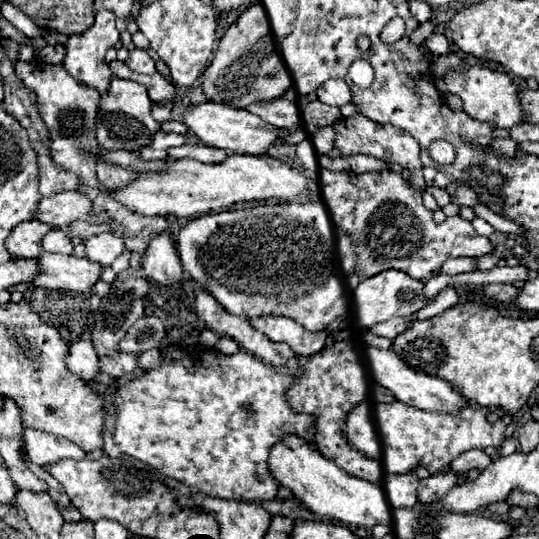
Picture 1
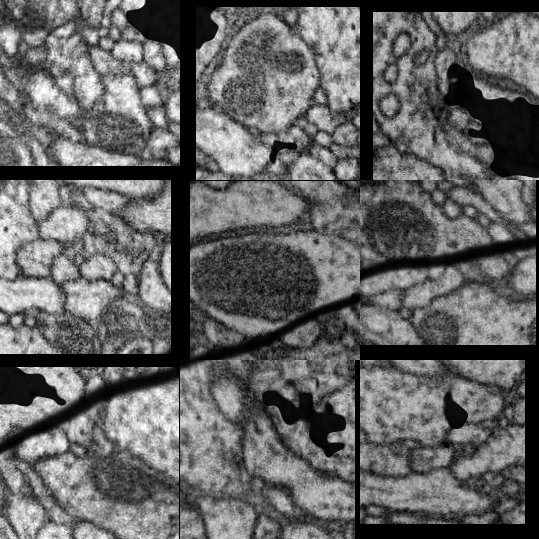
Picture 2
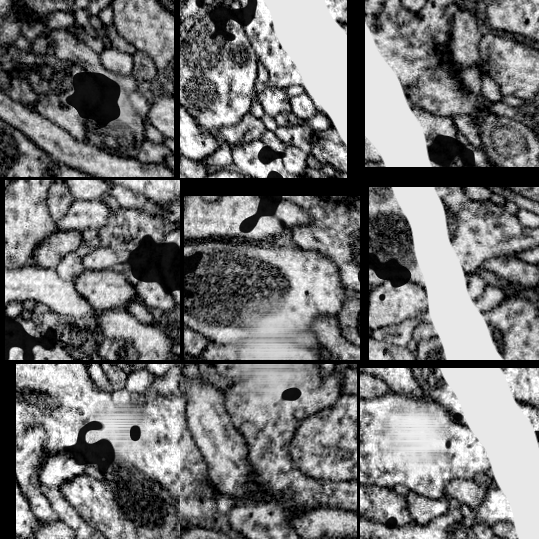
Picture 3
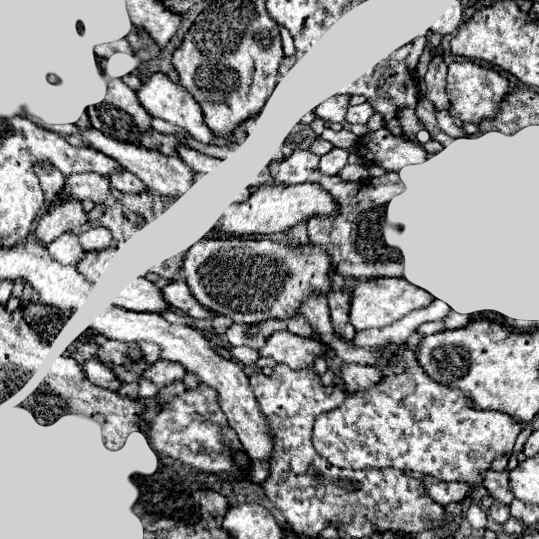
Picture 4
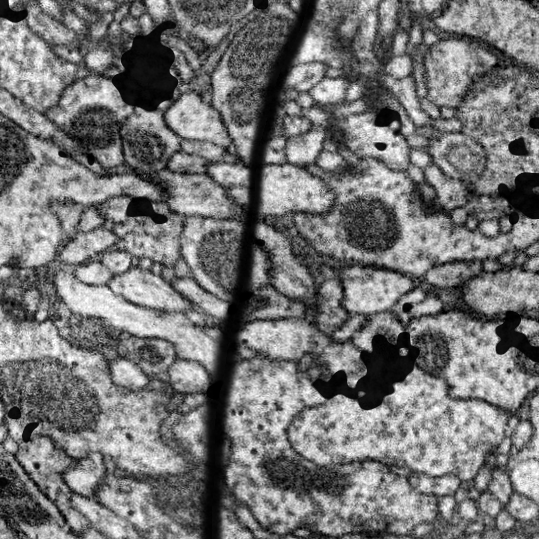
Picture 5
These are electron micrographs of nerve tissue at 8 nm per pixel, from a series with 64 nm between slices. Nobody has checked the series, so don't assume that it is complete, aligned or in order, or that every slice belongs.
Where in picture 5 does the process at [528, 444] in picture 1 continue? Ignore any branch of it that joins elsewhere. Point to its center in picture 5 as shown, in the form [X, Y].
[521, 437]

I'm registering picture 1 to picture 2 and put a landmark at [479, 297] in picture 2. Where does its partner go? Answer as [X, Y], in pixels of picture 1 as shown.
[473, 317]

